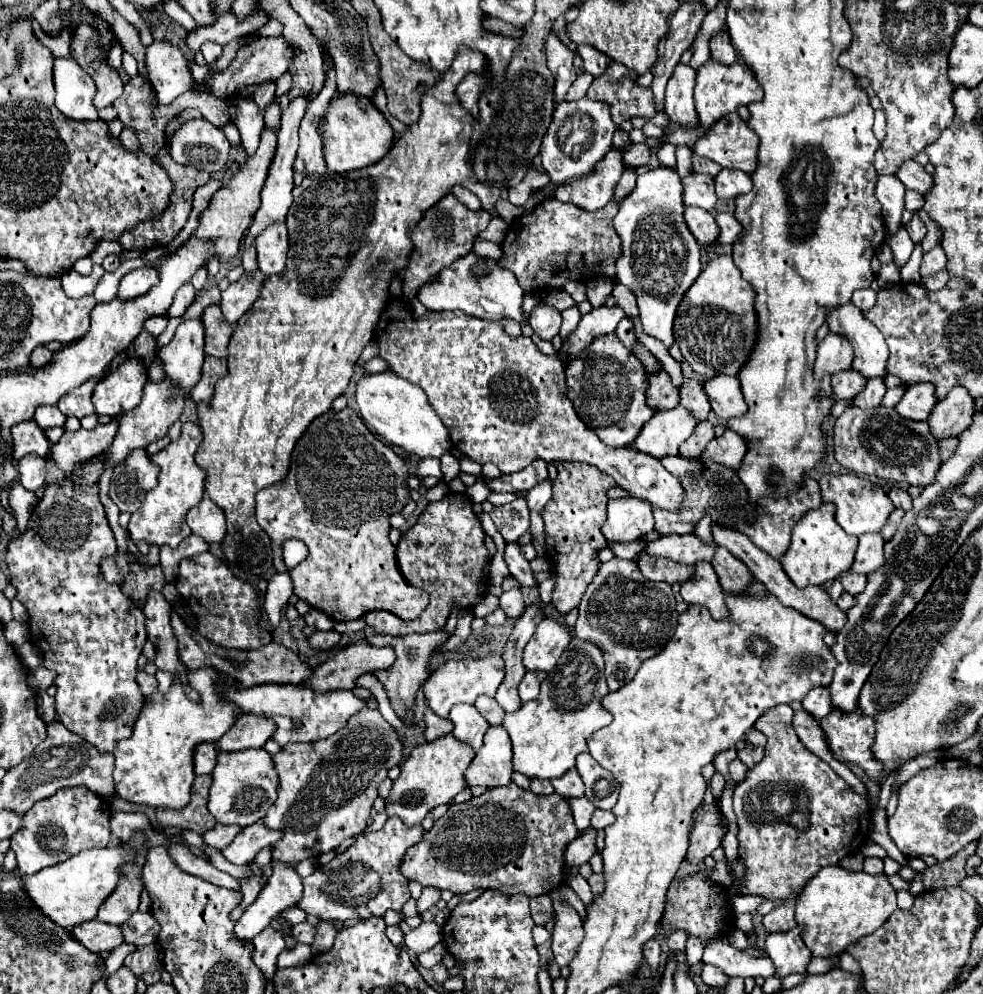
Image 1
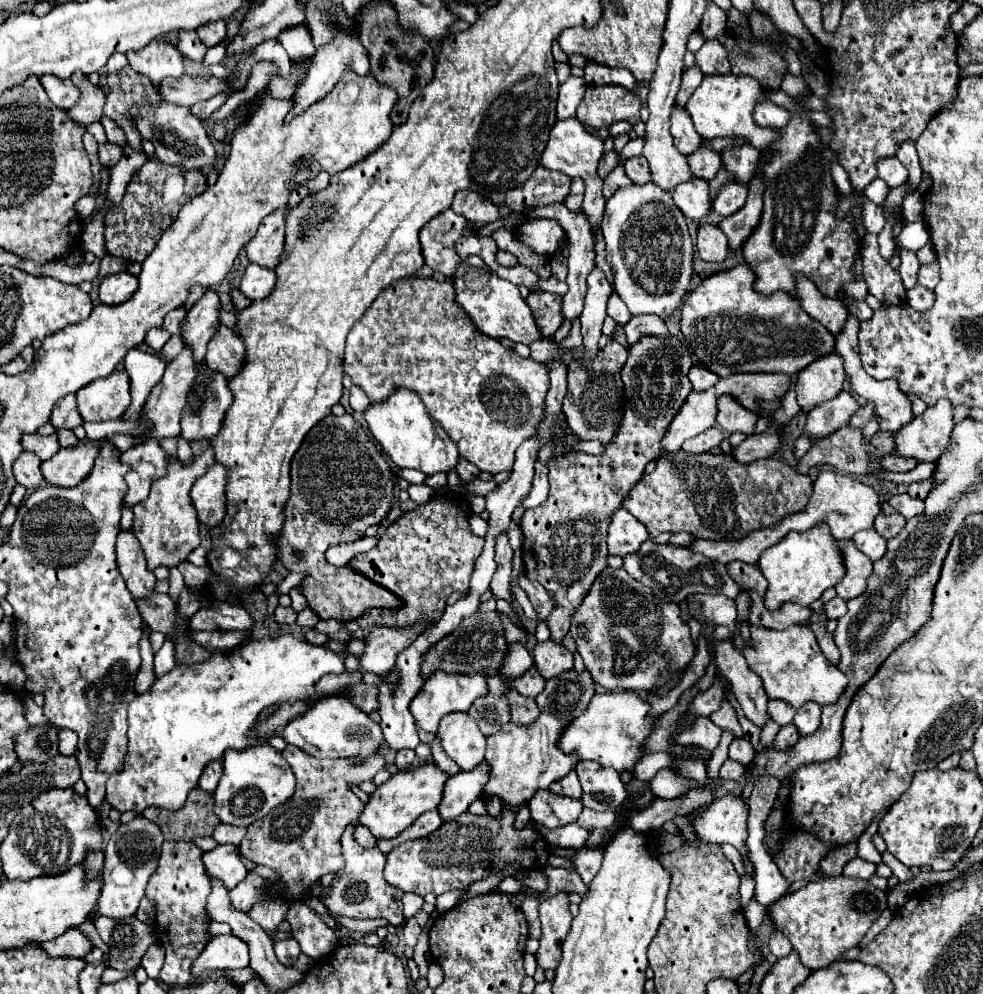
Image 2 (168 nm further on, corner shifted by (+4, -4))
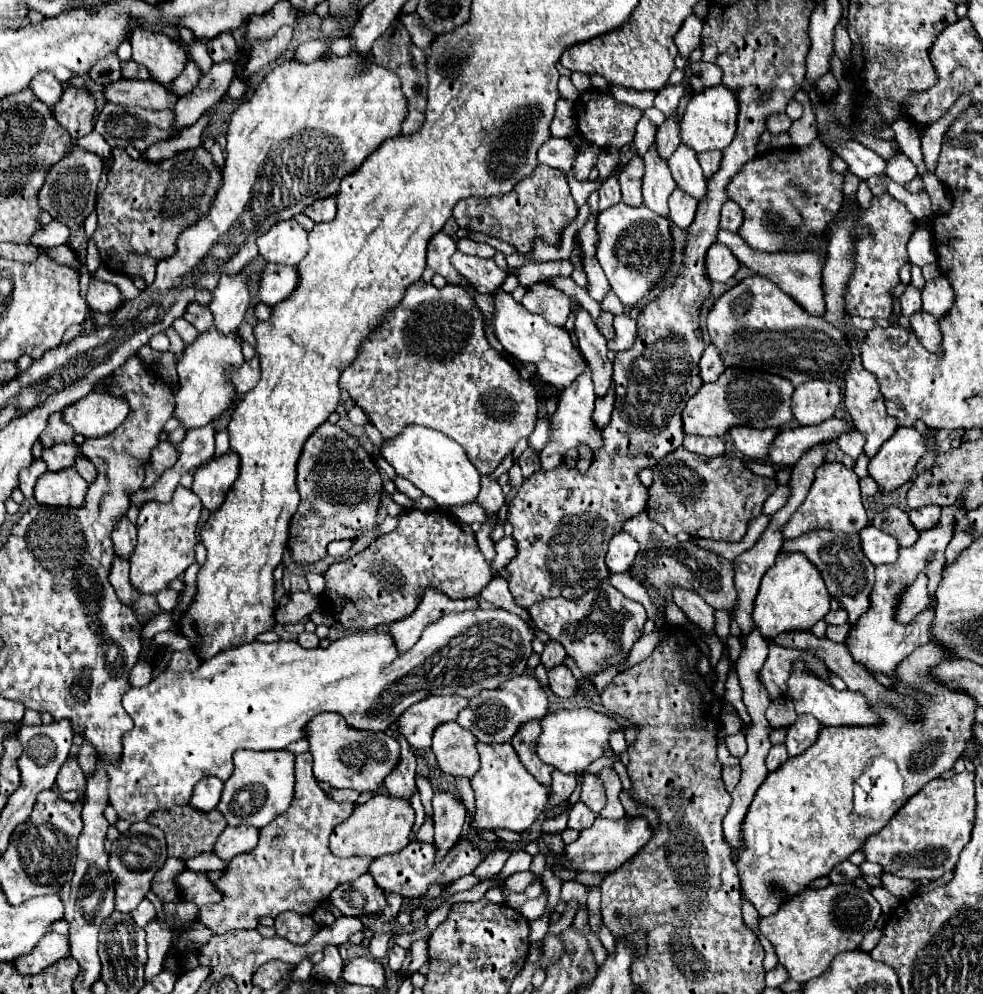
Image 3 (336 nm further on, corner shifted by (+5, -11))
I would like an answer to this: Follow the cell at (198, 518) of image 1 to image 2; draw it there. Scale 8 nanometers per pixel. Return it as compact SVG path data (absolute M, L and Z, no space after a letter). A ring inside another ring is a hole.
M213 463L203 477L199 477L191 489L191 499L197 509L197 517L207 527L213 527L225 513L225 483L227 471L221 463Z

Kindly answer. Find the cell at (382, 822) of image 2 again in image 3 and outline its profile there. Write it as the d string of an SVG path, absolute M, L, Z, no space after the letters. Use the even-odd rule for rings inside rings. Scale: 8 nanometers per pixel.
M374 794L366 804L354 808L352 816L338 824L330 836L330 848L336 856L372 856L380 858L384 854L396 854L410 842L410 832L416 814L406 798L394 798L390 794Z

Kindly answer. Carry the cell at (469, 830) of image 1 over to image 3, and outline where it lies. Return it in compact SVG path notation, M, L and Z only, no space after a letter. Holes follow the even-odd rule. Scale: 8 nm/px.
M464 836L442 860L434 860L434 852L436 852L434 844L410 842L406 848L402 848L402 852L390 854L390 856L380 856L378 860L374 860L370 864L370 874L374 876L376 884L384 892L394 892L404 898L418 898L418 896L426 894L426 888L430 884L434 884L434 882L436 884L452 884L454 880L458 880L466 874L472 874L482 862L482 850Z

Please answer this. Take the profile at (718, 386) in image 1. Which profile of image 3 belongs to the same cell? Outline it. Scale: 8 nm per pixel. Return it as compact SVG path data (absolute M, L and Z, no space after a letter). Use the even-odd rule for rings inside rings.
M738 426L728 430L734 446L748 458L756 458L758 462L766 460L766 452L774 436L778 434L776 428L764 428L764 430L754 430L750 426Z

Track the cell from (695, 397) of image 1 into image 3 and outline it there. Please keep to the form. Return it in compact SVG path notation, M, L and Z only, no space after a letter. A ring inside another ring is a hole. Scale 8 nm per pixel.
M706 346L702 358L700 358L700 378L704 384L712 384L714 380L718 380L718 376L724 372L724 364L722 364L722 358L718 354L718 350L714 346Z

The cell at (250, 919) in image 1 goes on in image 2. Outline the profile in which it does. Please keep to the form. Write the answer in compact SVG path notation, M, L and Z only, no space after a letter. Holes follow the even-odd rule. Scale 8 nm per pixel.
M233 935L213 937L203 953L195 959L191 967L191 975L199 977L209 969L243 969L247 967L249 951L243 941L235 939Z

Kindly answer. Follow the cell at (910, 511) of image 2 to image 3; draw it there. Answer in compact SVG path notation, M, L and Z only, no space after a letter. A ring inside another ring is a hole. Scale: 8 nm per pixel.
M922 506L918 510L908 510L908 518L918 530L932 528L940 518L940 506Z

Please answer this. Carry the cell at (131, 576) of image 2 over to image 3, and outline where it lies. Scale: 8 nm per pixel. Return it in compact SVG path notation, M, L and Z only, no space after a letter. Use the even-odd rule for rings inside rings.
M124 516L116 530L112 532L112 542L114 542L114 552L116 556L122 556L124 560L130 558L130 554L134 552L134 544L136 544L136 526L132 522L128 522L128 518Z

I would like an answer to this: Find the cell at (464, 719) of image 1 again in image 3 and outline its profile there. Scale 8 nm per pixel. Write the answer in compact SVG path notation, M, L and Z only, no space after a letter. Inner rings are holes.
M456 722L440 724L434 730L432 752L442 772L466 778L478 772L480 758L476 750L476 736L472 732L466 732L466 728L458 726Z

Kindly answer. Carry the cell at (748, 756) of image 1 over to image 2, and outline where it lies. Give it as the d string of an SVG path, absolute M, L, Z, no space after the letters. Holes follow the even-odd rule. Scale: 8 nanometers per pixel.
M743 737L741 739L733 739L733 743L729 745L729 757L739 761L739 763L743 763L743 765L747 765L753 759L753 755L755 755L753 745Z

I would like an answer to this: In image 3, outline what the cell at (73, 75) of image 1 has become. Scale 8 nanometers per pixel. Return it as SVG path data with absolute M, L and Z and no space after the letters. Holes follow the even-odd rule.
M42 72L38 74L32 82L30 82L32 92L48 106L58 104L58 100L62 98L62 84L58 80L54 80L54 76L50 76L50 72Z

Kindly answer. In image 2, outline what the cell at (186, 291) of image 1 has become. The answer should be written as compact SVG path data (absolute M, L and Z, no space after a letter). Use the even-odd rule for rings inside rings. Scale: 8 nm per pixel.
M175 309L175 311L167 313L163 327L165 327L171 335L179 335L179 333L181 333L181 323L185 321L185 315L187 315L185 309Z

